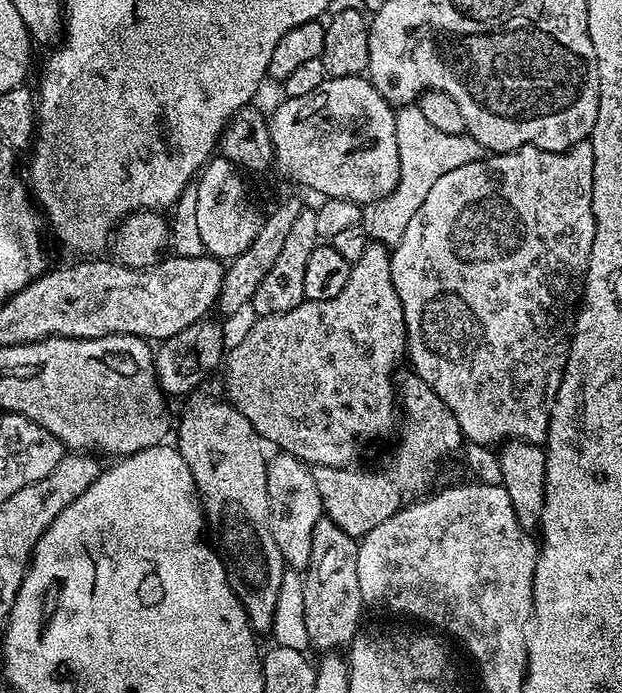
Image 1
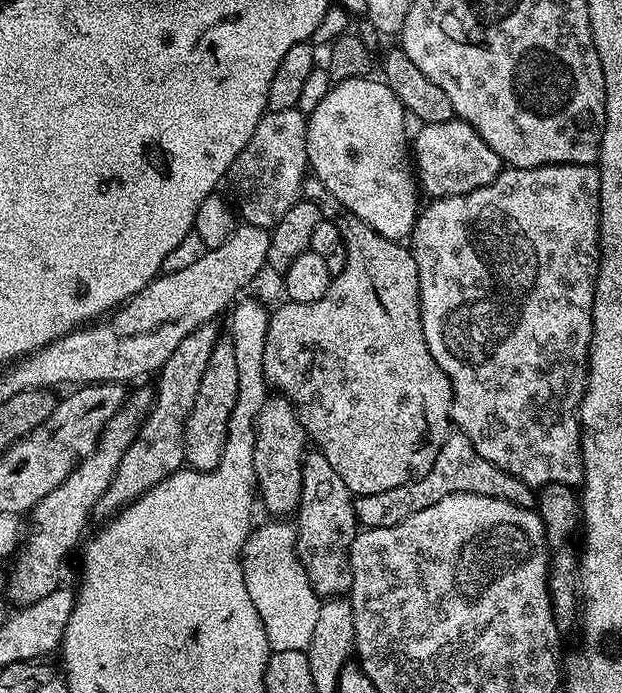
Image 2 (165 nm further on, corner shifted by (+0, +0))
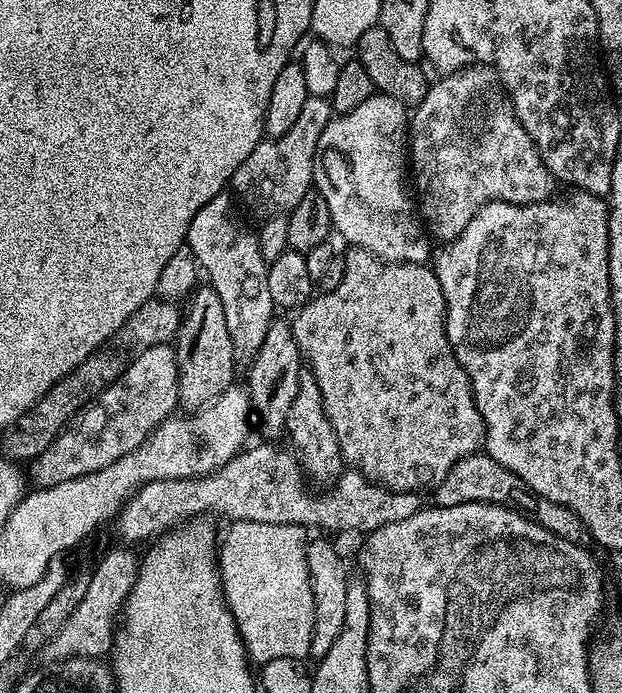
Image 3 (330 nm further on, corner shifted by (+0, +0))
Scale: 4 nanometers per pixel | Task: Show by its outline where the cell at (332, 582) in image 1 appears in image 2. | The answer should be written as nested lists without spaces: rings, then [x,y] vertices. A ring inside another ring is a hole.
[[[321,452],[304,453],[302,470],[302,498],[294,516],[296,553],[310,578],[310,586],[321,598],[340,598],[352,590],[350,546],[358,531],[356,505],[352,492],[326,462]]]

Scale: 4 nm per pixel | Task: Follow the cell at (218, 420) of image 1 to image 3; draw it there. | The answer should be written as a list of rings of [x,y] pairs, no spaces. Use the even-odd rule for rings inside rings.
[[[200,286],[191,293],[188,309],[183,309],[180,330],[176,333],[174,351],[178,374],[179,407],[199,410],[233,387],[236,376],[236,351],[230,342],[230,330],[226,330],[226,314],[222,310],[222,298],[211,286]]]

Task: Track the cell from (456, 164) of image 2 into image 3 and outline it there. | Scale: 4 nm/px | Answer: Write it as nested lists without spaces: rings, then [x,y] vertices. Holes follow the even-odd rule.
[[[474,64],[458,72],[441,75],[439,79],[437,84],[435,81],[429,87],[428,93],[420,104],[415,105],[410,116],[410,176],[418,197],[418,211],[427,231],[437,241],[451,242],[460,237],[466,226],[470,226],[470,218],[474,218],[482,206],[495,200],[511,204],[537,204],[553,199],[555,192],[552,191],[558,188],[558,181],[518,122],[515,108],[497,87],[496,69]]]

